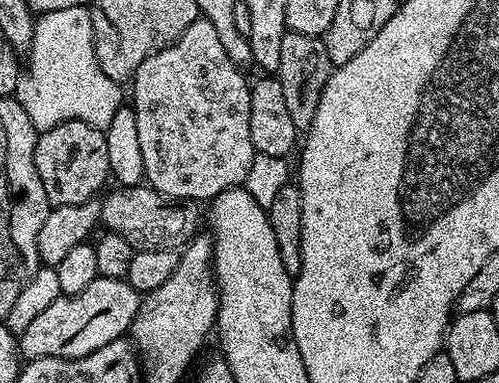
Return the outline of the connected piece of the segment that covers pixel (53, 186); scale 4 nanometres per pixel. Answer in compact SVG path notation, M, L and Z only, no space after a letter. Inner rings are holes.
M66 121L62 125L54 125L54 129L39 132L34 145L34 165L38 169L38 177L42 177L42 189L46 189L46 197L52 207L78 205L95 200L105 190L104 182L109 182L110 179L110 157L106 153L104 132L94 129L94 125L86 125L86 121Z

